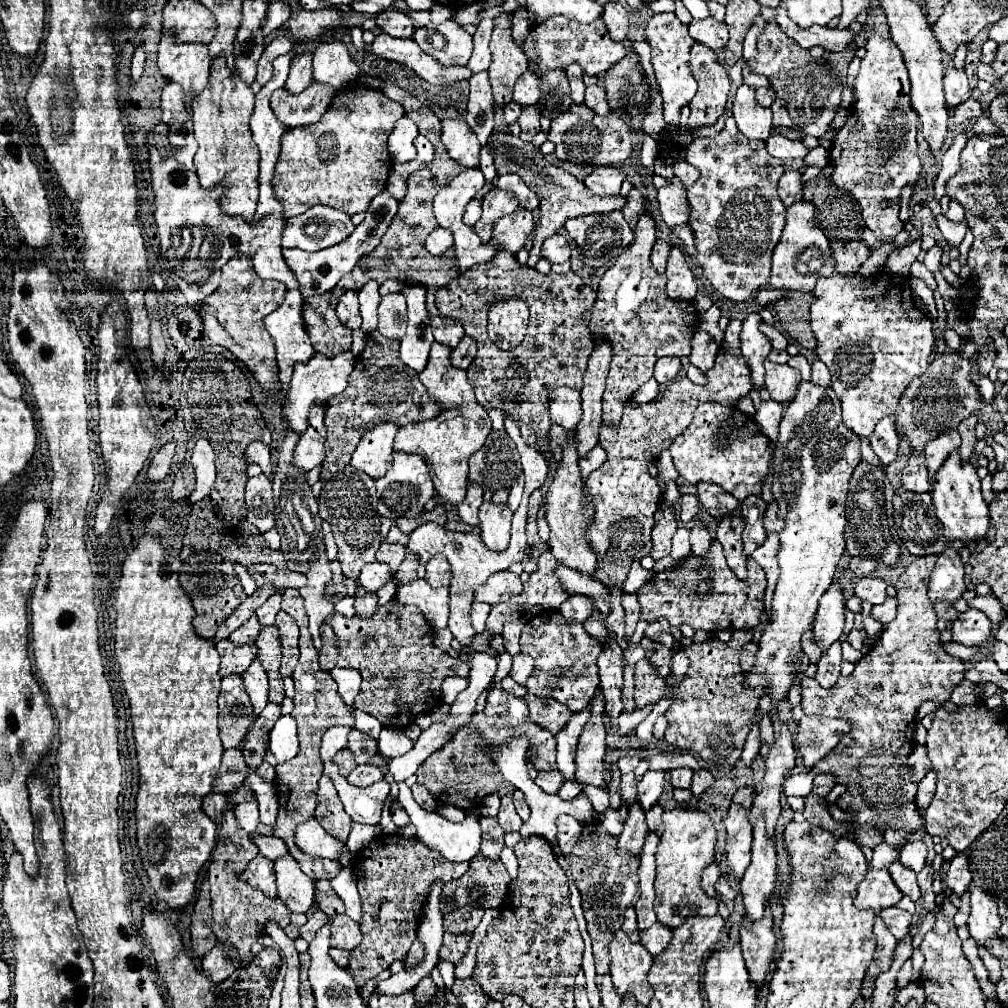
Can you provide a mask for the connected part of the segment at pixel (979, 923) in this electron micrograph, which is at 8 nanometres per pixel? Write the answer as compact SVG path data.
M971 883L971 915L969 915L969 931L971 937L979 943L979 947L999 929L999 915L997 915L997 901L979 885Z

